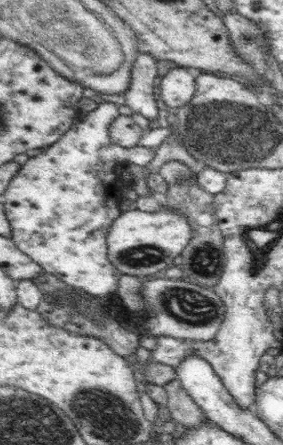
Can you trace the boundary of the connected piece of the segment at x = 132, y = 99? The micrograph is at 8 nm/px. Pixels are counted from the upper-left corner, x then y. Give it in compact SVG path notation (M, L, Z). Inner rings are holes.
M140 53L131 68L131 83L124 93L126 105L135 114L145 117L145 122L156 125L159 118L155 98L155 77L160 76L157 69L158 59L148 53Z

